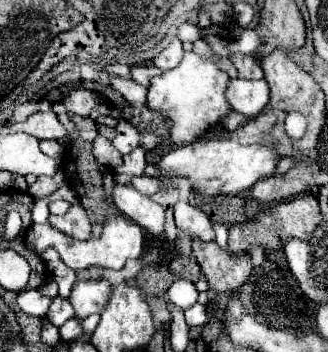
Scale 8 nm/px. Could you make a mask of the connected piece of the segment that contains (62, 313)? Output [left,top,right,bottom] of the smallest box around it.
[47,296,75,326]

